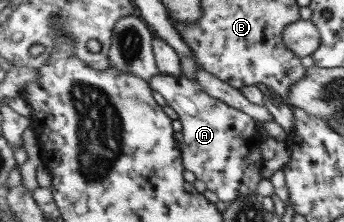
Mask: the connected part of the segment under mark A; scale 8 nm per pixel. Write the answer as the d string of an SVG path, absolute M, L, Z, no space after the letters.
M160 72L150 80L150 86L166 100L182 122L181 149L185 168L202 180L224 204L256 194L265 162L262 156L264 136L256 127L256 119L214 98L199 82L186 76L170 76Z

